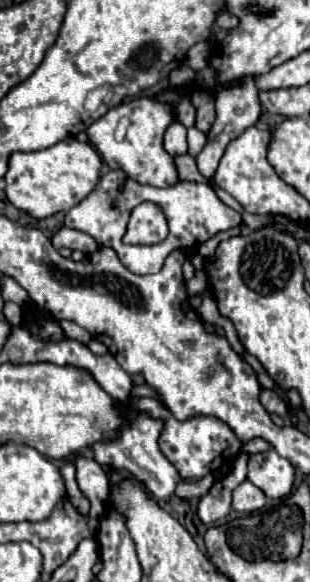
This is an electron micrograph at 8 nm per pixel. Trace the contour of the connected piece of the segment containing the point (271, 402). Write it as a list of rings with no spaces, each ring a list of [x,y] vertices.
[[[261,390],[259,400],[261,400],[261,404],[263,404],[263,408],[265,408],[267,412],[275,412],[275,414],[279,414],[279,416],[283,416],[283,414],[287,412],[285,402],[281,400],[281,396],[279,396],[275,390]]]

